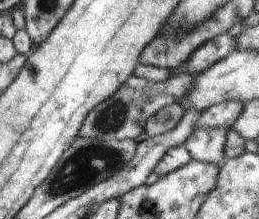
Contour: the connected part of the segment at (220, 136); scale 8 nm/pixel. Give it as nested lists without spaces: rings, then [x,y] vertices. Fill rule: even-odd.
[[[195,129],[184,142],[192,159],[217,165],[221,168],[226,161],[226,129]]]

